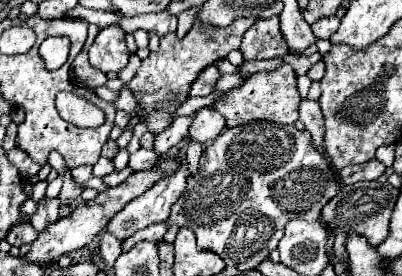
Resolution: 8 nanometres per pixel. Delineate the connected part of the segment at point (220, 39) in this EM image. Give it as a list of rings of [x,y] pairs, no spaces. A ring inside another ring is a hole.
[[[238,18],[238,20],[234,20],[228,28],[216,28],[216,26],[212,26],[212,24],[194,22],[192,30],[190,30],[184,38],[178,38],[176,34],[166,34],[166,36],[162,36],[158,50],[156,50],[156,52],[150,52],[150,56],[142,60],[142,66],[138,68],[136,76],[127,83],[127,87],[132,90],[132,94],[139,99],[137,100],[138,106],[136,112],[134,112],[134,116],[136,116],[140,122],[144,122],[152,134],[160,134],[162,130],[166,130],[166,128],[172,124],[172,120],[174,120],[176,108],[182,106],[182,104],[188,100],[188,96],[190,96],[190,86],[192,86],[192,82],[198,78],[198,74],[200,74],[206,66],[212,66],[212,64],[216,64],[218,60],[226,58],[228,52],[236,50],[236,48],[240,46],[240,42],[242,42],[244,32],[246,32],[254,22],[256,22],[256,18]]]

